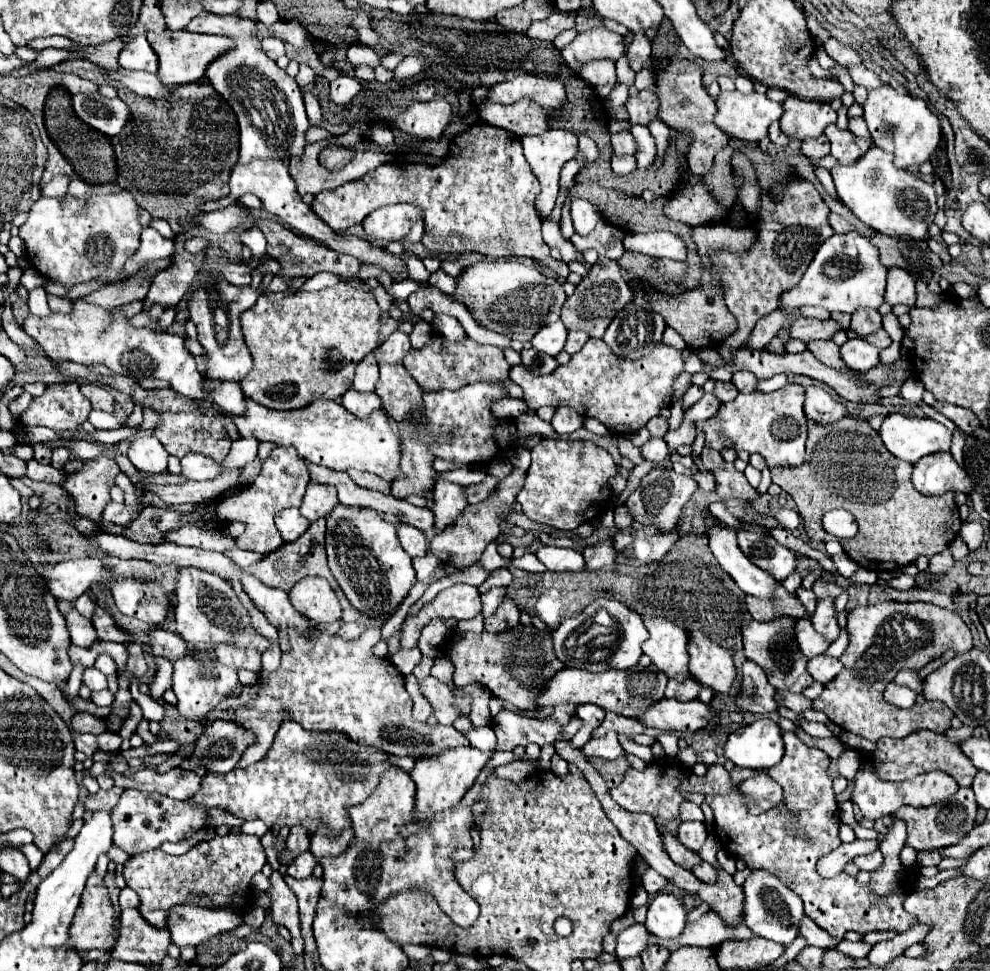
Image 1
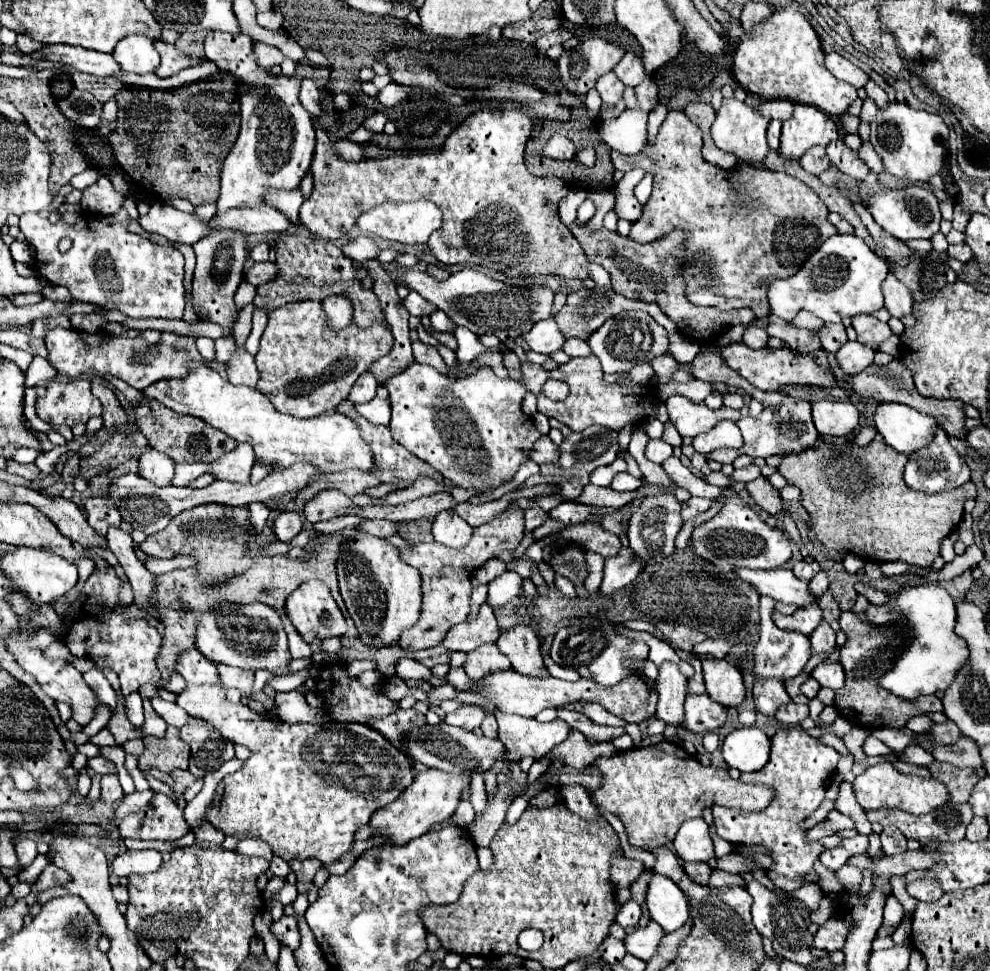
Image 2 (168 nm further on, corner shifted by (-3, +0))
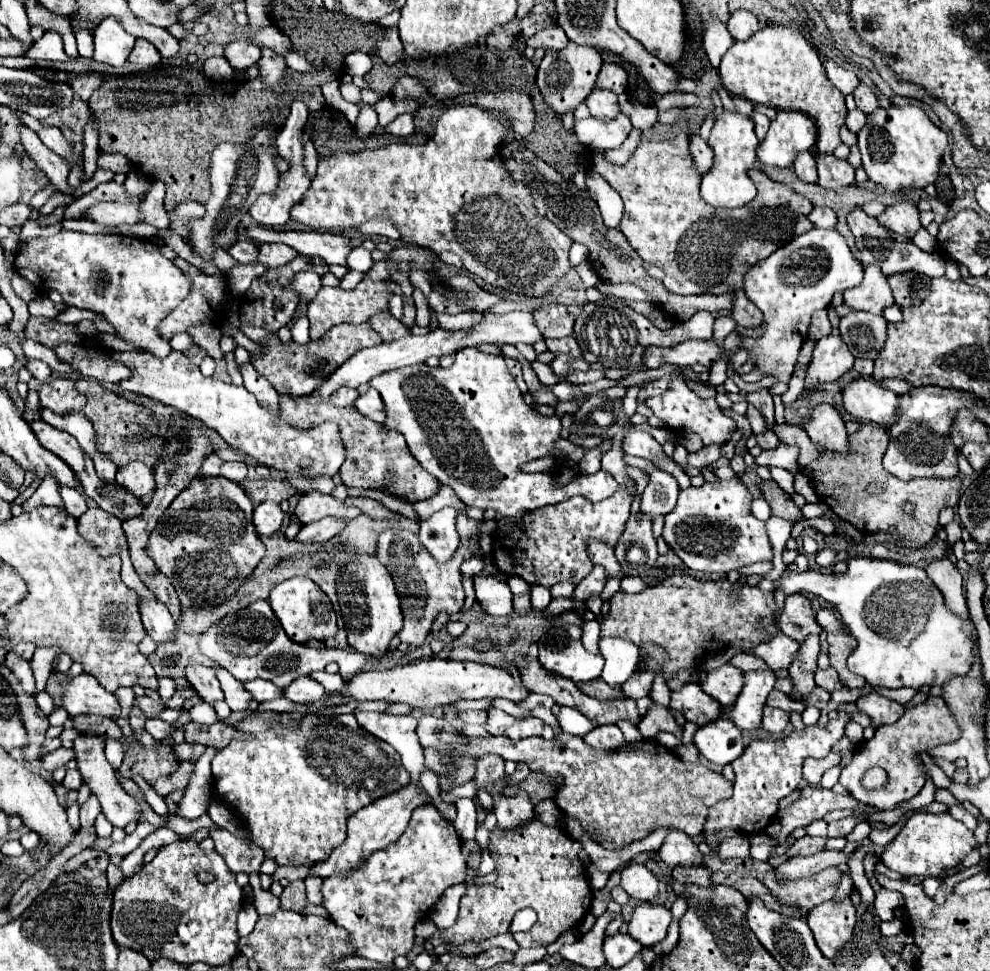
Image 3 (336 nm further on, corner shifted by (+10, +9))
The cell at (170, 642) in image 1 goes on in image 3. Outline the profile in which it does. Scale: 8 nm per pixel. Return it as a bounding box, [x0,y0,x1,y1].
[187,665,223,703]

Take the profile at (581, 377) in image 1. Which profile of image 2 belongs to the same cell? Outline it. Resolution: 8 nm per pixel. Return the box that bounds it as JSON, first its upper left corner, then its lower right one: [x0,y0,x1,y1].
[522,356,658,432]

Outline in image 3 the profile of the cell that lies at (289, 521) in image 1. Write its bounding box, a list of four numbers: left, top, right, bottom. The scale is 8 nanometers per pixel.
[253,501,285,535]

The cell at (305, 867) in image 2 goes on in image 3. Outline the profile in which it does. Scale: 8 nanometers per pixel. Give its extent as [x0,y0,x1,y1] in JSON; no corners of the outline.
[281,879,307,913]

